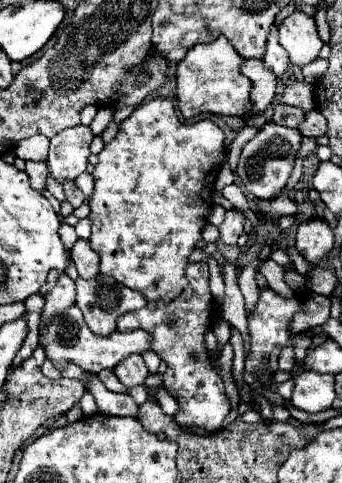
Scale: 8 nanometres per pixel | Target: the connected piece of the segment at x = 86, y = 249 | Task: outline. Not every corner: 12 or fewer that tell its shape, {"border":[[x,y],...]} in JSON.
{"border":[[87,240],[73,244],[71,256],[81,278],[99,274],[99,258]]}

